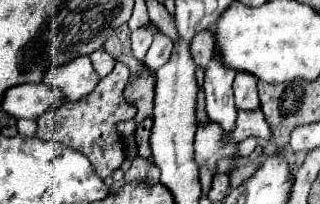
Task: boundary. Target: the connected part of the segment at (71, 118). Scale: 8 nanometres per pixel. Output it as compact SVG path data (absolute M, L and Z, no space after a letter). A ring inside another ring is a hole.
M117 63L115 69L111 71L111 75L103 77L87 97L83 97L79 101L65 101L57 111L51 109L51 111L43 113L37 119L37 137L43 141L63 143L63 145L83 153L91 161L95 173L101 179L105 179L107 175L111 175L111 171L119 169L121 163L125 161L125 144L123 138L117 133L115 125L119 121L133 119L137 113L137 109L129 107L129 103L123 97L127 79L129 79L127 65Z

